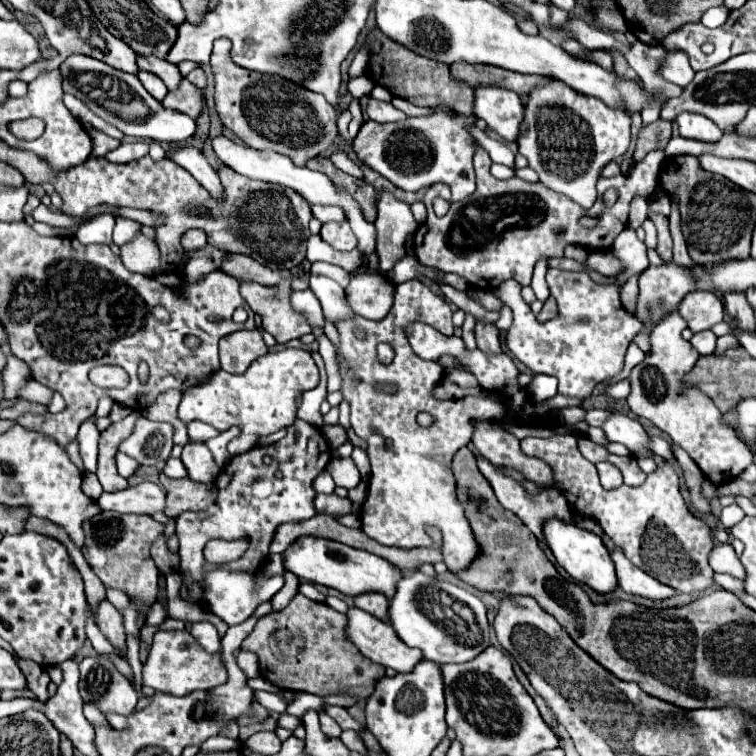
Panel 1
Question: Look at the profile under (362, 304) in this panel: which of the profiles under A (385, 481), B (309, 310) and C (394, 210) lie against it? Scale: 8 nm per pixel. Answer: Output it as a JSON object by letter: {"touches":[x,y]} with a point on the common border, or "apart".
{"A":{"touches":[384,314]},"B":"apart","C":{"touches":[381,273]}}

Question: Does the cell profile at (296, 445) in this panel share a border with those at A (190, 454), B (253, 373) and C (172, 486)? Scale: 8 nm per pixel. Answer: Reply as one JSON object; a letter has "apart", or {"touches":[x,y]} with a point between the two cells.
{"A":{"touches":[217,475]},"B":{"touches":[242,452]},"C":{"touches":[205,507]}}

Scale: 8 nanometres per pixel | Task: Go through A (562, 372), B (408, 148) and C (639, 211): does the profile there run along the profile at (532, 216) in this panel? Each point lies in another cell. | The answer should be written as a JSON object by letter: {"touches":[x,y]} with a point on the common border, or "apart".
{"A":{"touches":[506,280]},"B":{"touches":[449,187]},"C":{"touches":[630,203]}}

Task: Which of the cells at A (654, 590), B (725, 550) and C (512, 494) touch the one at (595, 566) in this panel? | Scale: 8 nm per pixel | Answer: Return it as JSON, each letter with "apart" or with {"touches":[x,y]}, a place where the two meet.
{"A":{"touches":[613,566]},"B":"apart","C":{"touches":[550,518]}}

